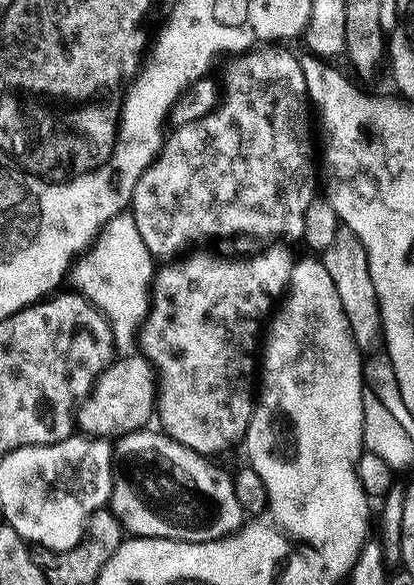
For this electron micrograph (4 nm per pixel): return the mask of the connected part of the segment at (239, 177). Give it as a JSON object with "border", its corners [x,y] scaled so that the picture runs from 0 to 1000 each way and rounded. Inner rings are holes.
{"border":[[[643,74],[630,80],[606,82],[601,87],[577,89],[572,94],[558,96],[556,106],[546,111],[546,120],[536,125],[536,135],[531,133],[531,171],[524,174],[524,179],[510,188],[507,193],[498,193],[488,200],[473,203],[471,207],[459,207],[449,214],[430,214],[420,222],[423,227],[399,236],[391,244],[391,253],[382,256],[382,263],[374,268],[372,275],[365,277],[362,284],[338,299],[338,306],[329,313],[324,321],[324,332],[314,342],[309,352],[312,362],[321,364],[324,373],[329,374],[329,395],[338,395],[338,409],[348,409],[348,415],[357,422],[362,434],[401,436],[406,432],[420,432],[428,426],[440,426],[449,417],[457,415],[466,405],[551,405],[560,398],[609,398],[623,405],[652,405],[643,409],[700,409],[691,405],[713,405],[713,409],[727,407],[729,397],[734,395],[734,361],[744,361],[744,347],[763,335],[763,323],[758,323],[758,268],[763,275],[763,241],[749,236],[749,193],[754,200],[754,174],[739,156],[739,137],[734,135],[734,121],[729,120],[729,106],[715,96],[708,97],[696,85],[681,84],[691,80],[674,80],[662,74]]]}

